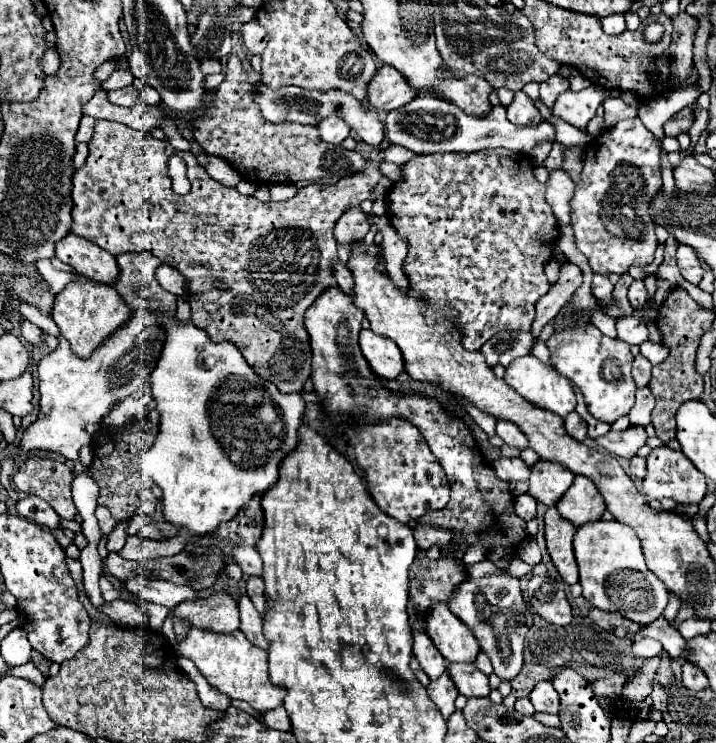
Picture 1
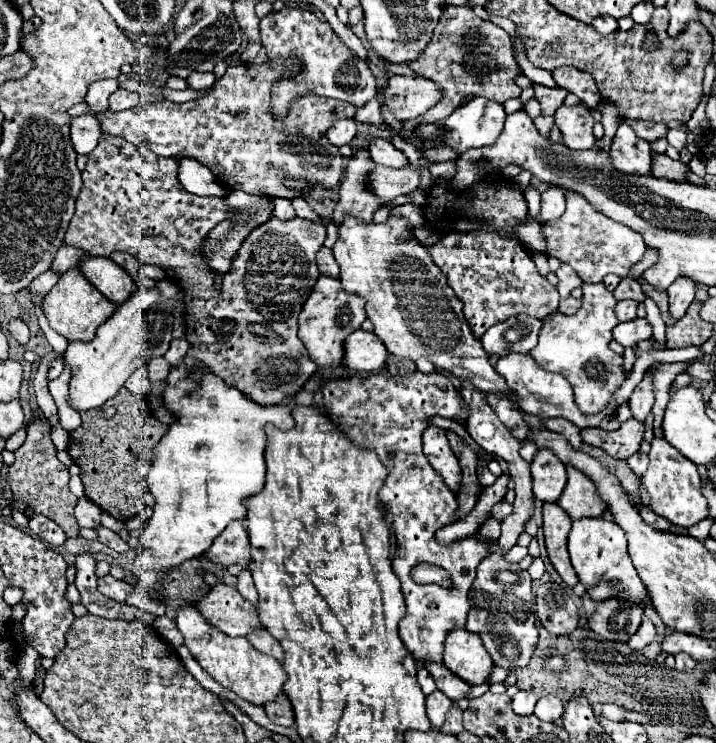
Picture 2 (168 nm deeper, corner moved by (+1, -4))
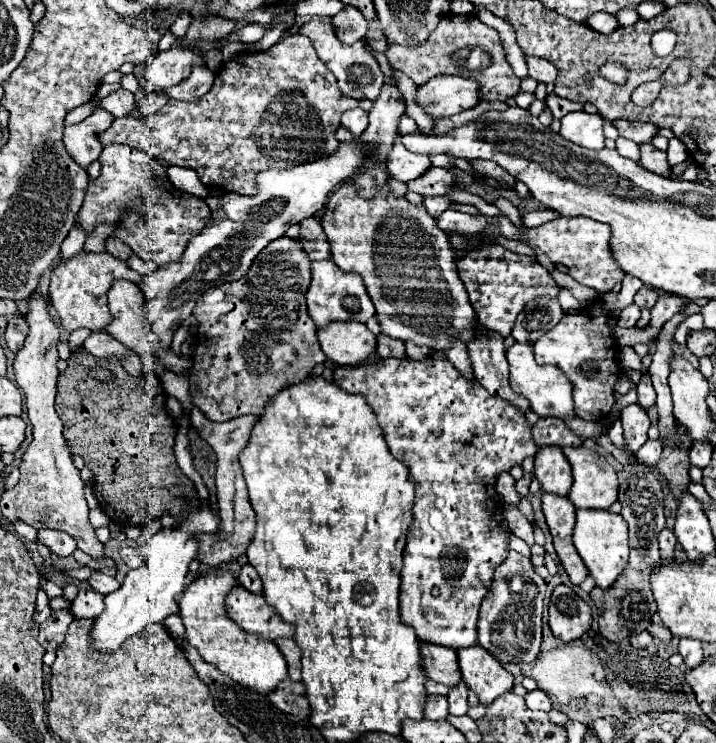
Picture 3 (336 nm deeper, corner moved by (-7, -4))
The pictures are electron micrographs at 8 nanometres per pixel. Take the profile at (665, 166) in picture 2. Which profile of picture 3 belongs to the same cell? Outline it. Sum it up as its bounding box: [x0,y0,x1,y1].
[640,142,672,176]

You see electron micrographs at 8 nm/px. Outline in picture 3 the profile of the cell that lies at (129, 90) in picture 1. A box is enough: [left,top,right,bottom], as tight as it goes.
[102,90,136,118]

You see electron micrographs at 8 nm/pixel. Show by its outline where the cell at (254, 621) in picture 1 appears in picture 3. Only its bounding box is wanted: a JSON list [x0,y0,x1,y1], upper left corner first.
[276,638,302,680]

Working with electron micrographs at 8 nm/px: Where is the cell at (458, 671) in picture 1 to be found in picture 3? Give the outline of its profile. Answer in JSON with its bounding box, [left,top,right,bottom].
[420,644,462,686]

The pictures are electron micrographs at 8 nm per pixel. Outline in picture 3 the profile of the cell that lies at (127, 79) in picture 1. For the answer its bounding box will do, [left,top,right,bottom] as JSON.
[64,106,114,168]

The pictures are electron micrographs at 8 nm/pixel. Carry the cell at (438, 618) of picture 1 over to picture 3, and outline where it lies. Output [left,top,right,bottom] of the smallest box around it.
[458,648,514,706]

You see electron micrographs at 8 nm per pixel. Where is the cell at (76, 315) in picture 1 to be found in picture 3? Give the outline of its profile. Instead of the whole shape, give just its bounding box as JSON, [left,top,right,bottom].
[50,252,142,332]

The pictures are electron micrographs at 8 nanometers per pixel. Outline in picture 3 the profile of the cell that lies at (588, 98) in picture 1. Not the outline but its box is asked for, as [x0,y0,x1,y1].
[560,112,604,150]

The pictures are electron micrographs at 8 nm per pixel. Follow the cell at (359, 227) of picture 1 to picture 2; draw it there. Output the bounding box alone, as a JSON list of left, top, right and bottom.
[332,150,382,226]

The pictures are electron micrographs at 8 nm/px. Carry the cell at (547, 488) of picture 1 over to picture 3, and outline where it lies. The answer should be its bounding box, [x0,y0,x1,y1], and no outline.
[534,446,572,496]

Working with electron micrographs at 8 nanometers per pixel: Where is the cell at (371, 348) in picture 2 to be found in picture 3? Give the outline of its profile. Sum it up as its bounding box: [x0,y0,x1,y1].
[318,322,376,366]

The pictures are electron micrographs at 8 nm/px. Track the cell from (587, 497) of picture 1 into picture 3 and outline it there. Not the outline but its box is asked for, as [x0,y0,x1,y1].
[564,446,618,510]

